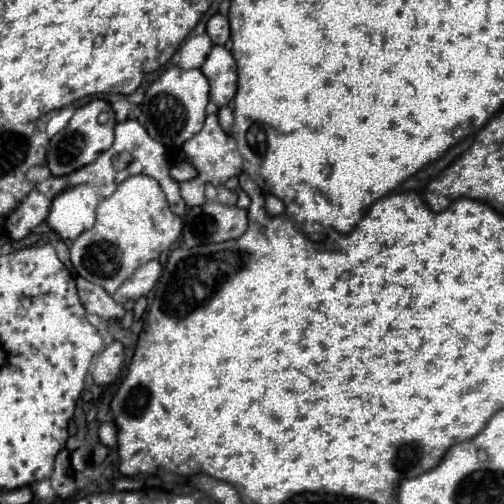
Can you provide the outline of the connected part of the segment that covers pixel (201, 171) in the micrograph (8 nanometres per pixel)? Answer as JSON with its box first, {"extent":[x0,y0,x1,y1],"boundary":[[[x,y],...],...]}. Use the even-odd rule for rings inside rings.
{"extent":[180,114,244,206],"boundary":[[[210,114],[210,116],[206,118],[204,128],[202,128],[196,136],[192,136],[188,142],[184,142],[182,148],[184,148],[184,154],[186,154],[188,162],[198,170],[196,178],[192,178],[192,180],[180,184],[182,198],[184,198],[184,202],[186,202],[188,206],[200,206],[200,204],[204,202],[204,186],[206,186],[206,184],[220,186],[220,184],[224,184],[228,178],[238,176],[238,174],[242,172],[242,164],[244,164],[244,162],[242,162],[242,156],[240,156],[240,152],[238,152],[238,148],[236,148],[236,140],[234,140],[232,136],[228,136],[228,134],[222,130],[222,126],[220,126],[216,114]]]}

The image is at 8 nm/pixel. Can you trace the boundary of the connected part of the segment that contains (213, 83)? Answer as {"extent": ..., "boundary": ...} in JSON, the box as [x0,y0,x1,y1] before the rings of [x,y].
{"extent":[202,46,238,108],"boundary":[[[214,46],[202,66],[202,72],[210,82],[210,100],[218,108],[230,104],[238,90],[238,72],[232,54],[224,46]]]}

